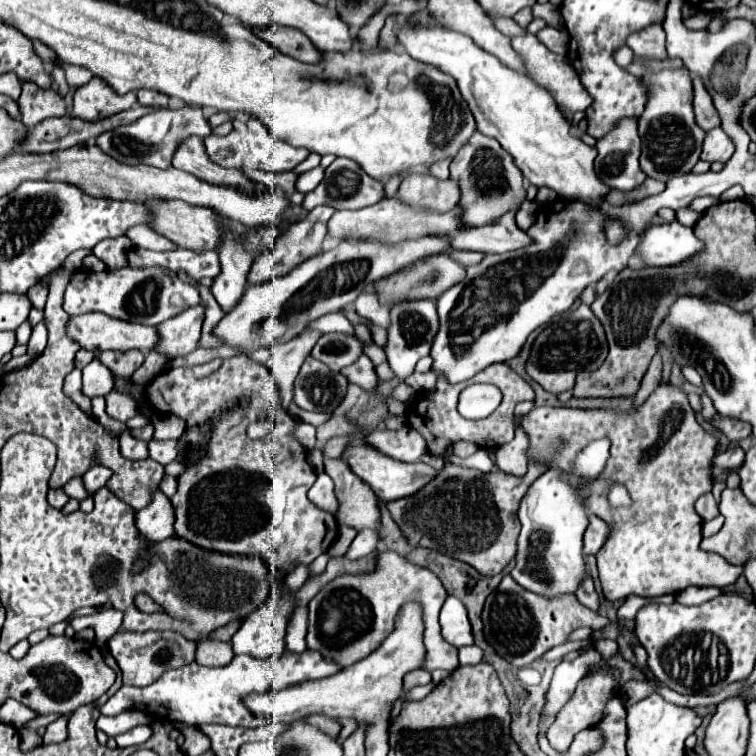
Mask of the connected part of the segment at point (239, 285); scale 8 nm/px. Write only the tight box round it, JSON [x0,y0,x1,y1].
[212,238,254,314]

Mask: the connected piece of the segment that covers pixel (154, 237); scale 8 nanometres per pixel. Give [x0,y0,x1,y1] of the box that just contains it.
[126,226,176,250]

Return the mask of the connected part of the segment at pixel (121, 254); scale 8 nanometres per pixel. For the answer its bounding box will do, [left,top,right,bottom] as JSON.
[94,236,132,270]

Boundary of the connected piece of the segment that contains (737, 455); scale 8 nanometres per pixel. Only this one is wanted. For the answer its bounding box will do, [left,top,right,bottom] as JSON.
[714,444,744,470]

